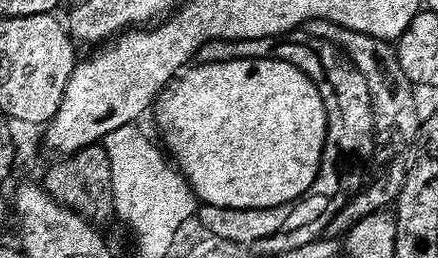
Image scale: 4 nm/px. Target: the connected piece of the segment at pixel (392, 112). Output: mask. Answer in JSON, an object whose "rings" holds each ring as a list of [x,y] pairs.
{"rings":[[[313,18],[304,23],[304,30],[309,37],[323,38],[338,47],[345,54],[346,59],[353,62],[354,66],[364,76],[364,84],[368,84],[368,92],[372,100],[372,116],[374,126],[380,126],[382,130],[398,126],[398,166],[390,172],[384,180],[372,180],[361,192],[342,205],[332,219],[332,230],[335,235],[345,235],[357,222],[369,214],[377,214],[393,207],[398,201],[398,193],[406,179],[408,169],[407,155],[414,149],[414,141],[418,139],[418,127],[420,125],[420,113],[418,114],[418,102],[414,99],[415,87],[404,76],[404,68],[400,68],[400,60],[395,47],[385,38],[368,36],[364,32],[356,32],[352,28],[344,28],[340,24],[332,24],[332,20],[320,20]]]}

